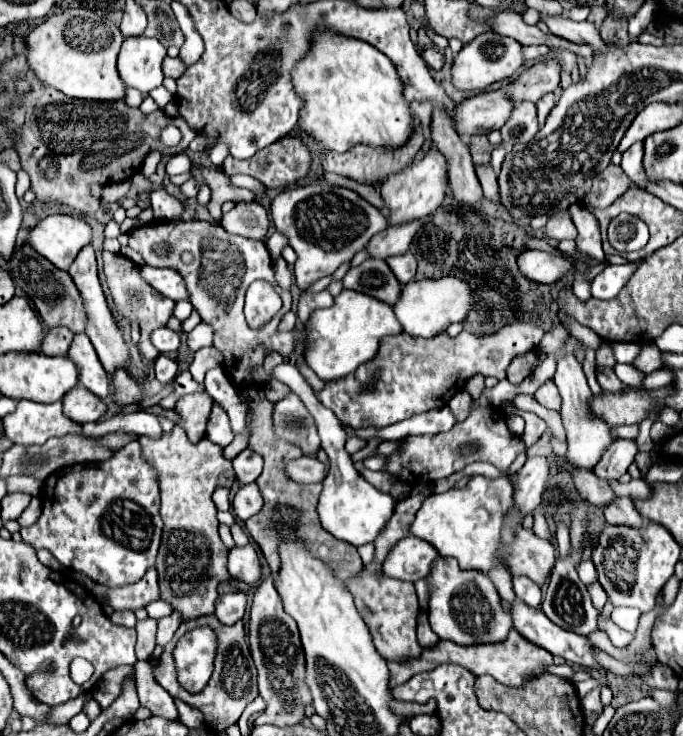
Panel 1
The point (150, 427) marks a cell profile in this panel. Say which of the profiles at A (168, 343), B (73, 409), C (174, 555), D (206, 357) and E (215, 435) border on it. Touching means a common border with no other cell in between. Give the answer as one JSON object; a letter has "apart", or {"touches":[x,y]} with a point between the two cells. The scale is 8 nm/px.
{"A":"apart","B":{"touches":[90,421]},"C":{"touches":[149,435]},"D":"apart","E":"apart"}

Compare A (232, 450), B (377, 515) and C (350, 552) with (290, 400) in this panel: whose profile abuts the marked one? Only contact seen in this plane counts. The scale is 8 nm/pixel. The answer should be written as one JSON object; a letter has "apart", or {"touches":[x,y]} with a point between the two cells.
{"A":"apart","B":{"touches":[310,415]},"C":{"touches":[281,436]}}

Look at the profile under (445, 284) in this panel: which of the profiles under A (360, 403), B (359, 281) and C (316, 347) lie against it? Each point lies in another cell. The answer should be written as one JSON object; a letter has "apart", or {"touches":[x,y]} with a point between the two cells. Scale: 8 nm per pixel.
{"A":{"touches":[422,336]},"B":{"touches":[399,296]},"C":{"touches":[397,319]}}

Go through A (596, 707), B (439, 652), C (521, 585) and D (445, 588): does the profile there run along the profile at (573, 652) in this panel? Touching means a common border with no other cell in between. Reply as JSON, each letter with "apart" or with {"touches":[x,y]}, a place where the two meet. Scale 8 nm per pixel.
{"A":"apart","B":{"touches":[532,642]},"C":{"touches":[526,604]},"D":{"touches":[507,614]}}

